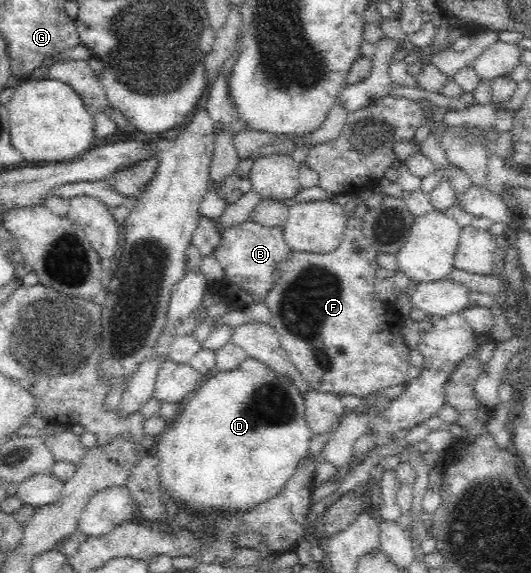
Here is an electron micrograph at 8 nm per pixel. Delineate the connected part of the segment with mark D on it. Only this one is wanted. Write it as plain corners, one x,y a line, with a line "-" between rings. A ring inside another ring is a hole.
247,359
239,369
229,371
229,373
213,373
210,379
203,382
193,395
191,395
181,405
179,416
173,419
165,432
159,436
157,444
157,457
159,464
157,465
157,475
159,485
162,491
167,493
172,502
177,505
179,510
183,510
187,516
195,518
215,518
219,511
227,511
227,513
247,513
249,509
257,507
259,503
267,501
269,498
275,497
279,493
287,480
293,475
297,466
309,456
310,442
312,441
311,430
305,421
305,399
300,395
295,385
292,385
288,379
280,379
276,377
263,363
255,359

